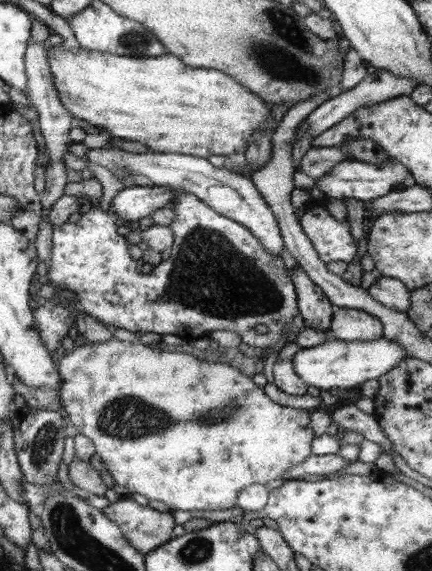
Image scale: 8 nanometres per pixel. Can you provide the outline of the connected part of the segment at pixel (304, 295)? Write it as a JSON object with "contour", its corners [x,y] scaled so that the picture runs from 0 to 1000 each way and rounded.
{"contour":[[[692,462],[669,478],[688,497],[690,538],[697,541],[692,562],[701,560],[704,569],[718,576],[736,576],[745,583],[762,580],[775,538],[750,517],[750,510],[704,478]]]}

